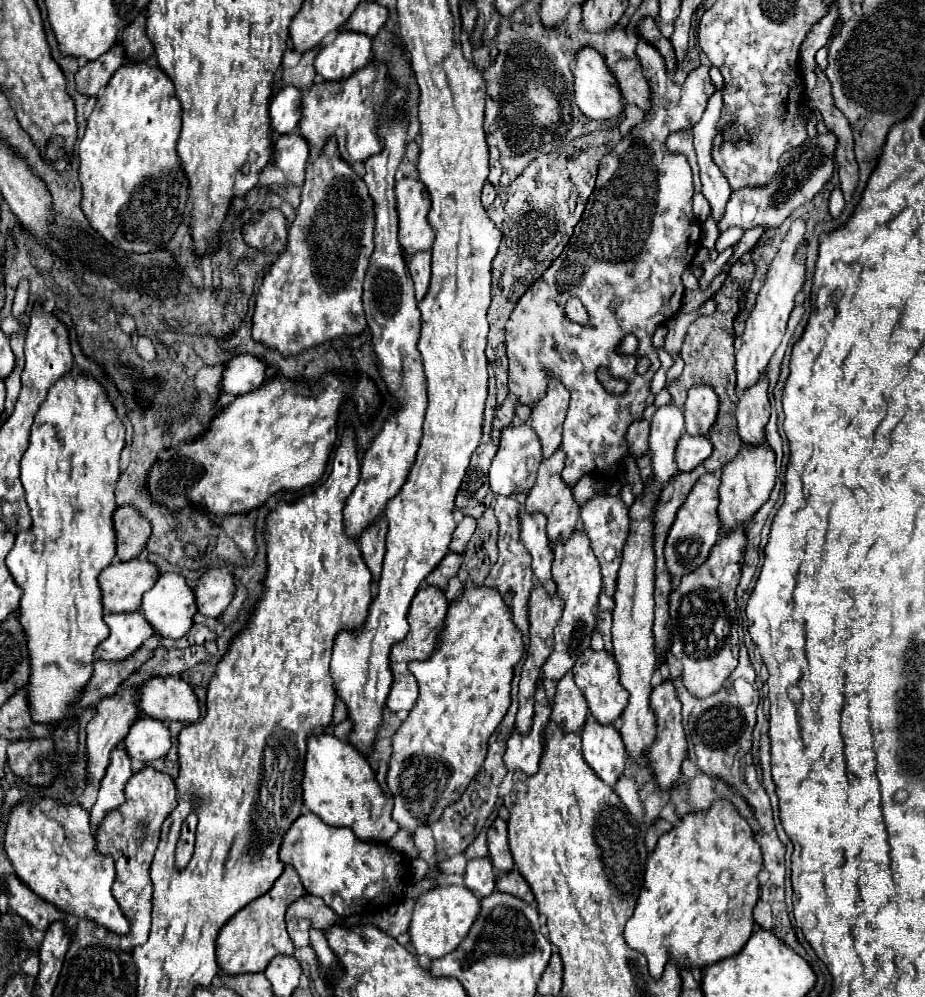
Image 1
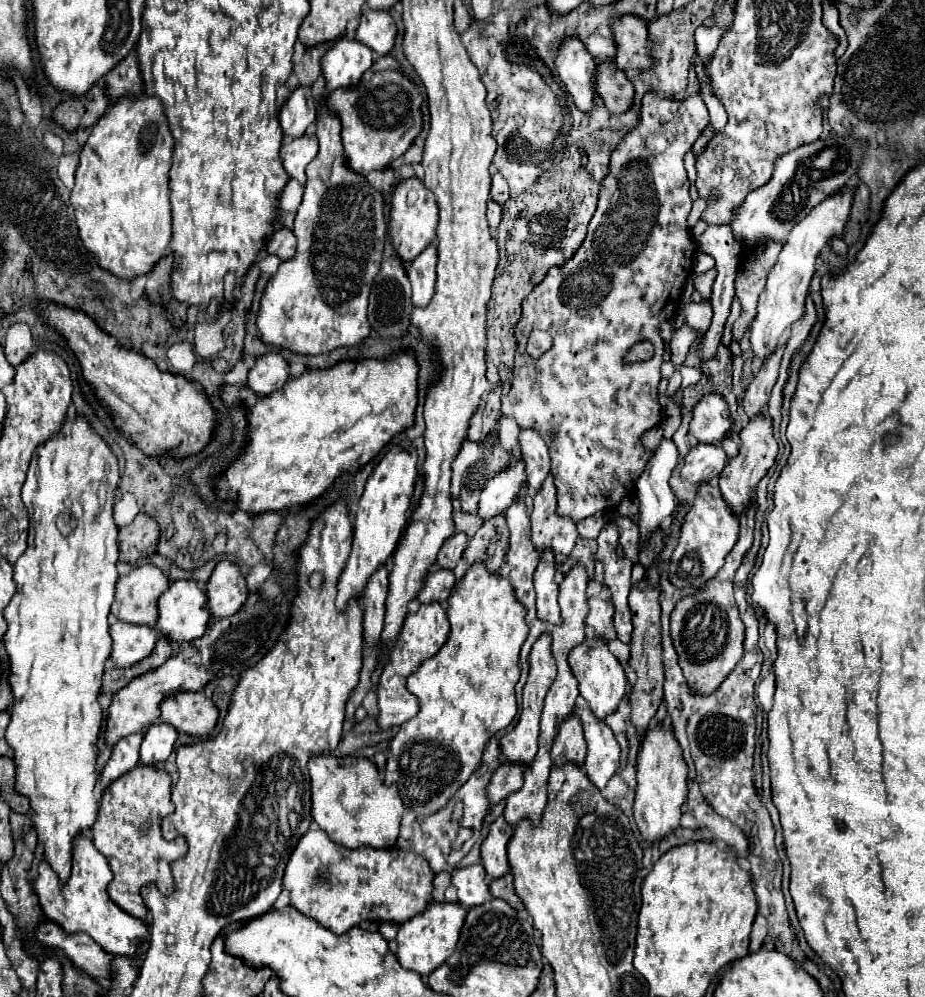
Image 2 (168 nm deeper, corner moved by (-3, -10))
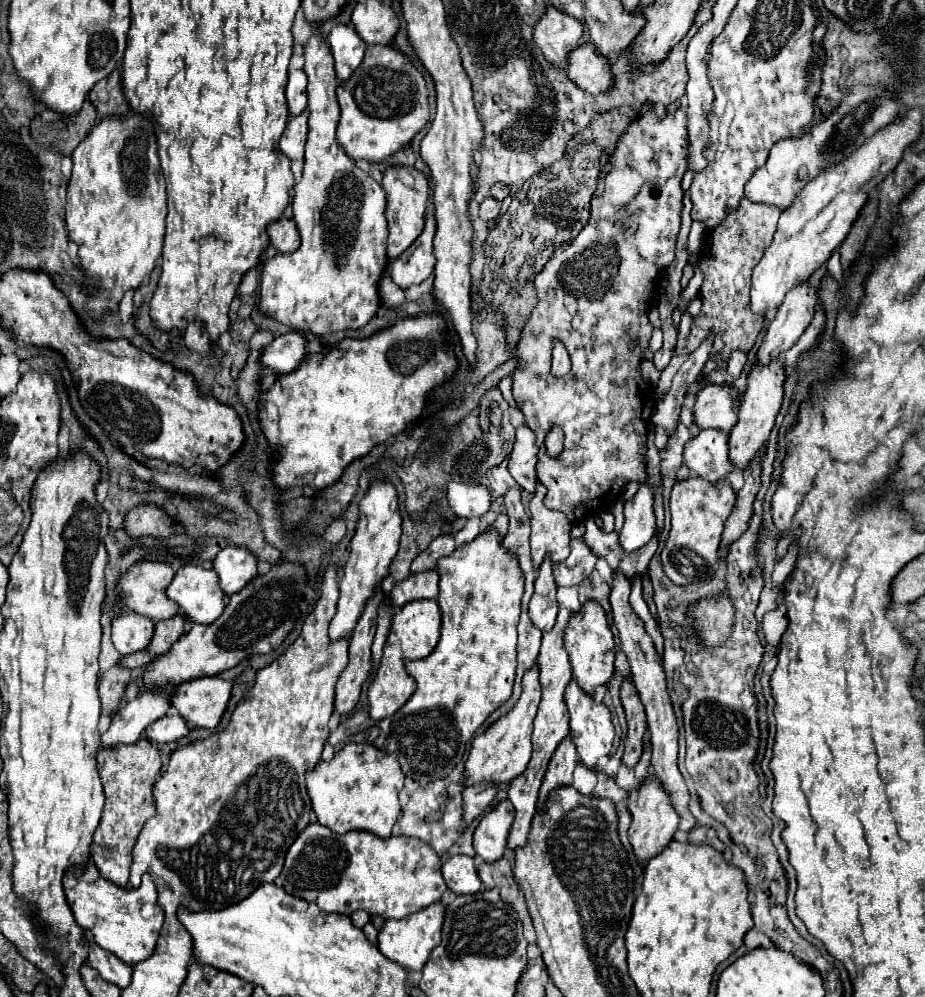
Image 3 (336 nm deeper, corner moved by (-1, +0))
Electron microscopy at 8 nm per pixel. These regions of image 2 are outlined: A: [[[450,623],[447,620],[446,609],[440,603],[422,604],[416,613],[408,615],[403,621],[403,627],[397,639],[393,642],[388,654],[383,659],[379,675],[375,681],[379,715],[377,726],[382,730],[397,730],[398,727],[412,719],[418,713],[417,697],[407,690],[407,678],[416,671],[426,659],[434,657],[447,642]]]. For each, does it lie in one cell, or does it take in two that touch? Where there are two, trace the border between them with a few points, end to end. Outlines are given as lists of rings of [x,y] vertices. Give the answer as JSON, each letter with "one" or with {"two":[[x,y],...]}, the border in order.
{"A":"one"}

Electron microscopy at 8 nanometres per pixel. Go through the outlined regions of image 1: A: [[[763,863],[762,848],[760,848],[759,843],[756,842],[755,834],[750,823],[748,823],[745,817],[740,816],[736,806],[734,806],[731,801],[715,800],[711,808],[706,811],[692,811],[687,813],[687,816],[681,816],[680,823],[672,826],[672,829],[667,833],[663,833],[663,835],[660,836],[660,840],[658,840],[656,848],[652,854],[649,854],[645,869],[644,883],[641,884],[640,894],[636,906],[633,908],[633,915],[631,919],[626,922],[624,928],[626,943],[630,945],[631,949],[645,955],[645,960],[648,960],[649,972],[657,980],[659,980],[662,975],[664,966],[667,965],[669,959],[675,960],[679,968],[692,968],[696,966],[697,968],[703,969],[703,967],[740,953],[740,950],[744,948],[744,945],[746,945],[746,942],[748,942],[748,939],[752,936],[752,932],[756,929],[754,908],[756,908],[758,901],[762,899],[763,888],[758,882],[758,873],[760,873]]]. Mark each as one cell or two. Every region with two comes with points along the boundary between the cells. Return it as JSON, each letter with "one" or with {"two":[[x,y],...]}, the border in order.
{"A":"one"}

